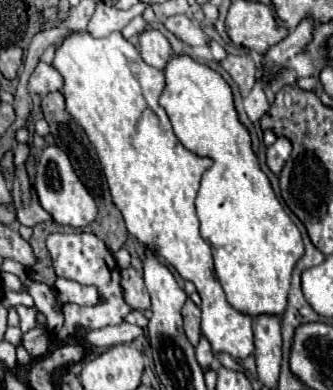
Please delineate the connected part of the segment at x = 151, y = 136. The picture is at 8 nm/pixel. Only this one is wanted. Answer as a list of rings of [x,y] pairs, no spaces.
[[[69,32],[53,58],[55,70],[63,76],[63,96],[67,112],[79,122],[95,146],[97,158],[103,166],[107,184],[111,184],[113,204],[121,210],[129,234],[141,244],[155,244],[159,256],[163,256],[183,280],[191,280],[201,296],[201,334],[209,340],[213,352],[227,352],[235,360],[243,360],[253,354],[253,318],[235,312],[225,300],[225,292],[213,274],[211,246],[199,234],[199,218],[195,214],[195,196],[203,172],[213,164],[209,156],[199,156],[187,150],[173,134],[167,112],[159,106],[159,96],[165,88],[165,74],[143,62],[139,50],[123,38],[121,32],[113,32],[105,38],[93,38],[89,32]]]

